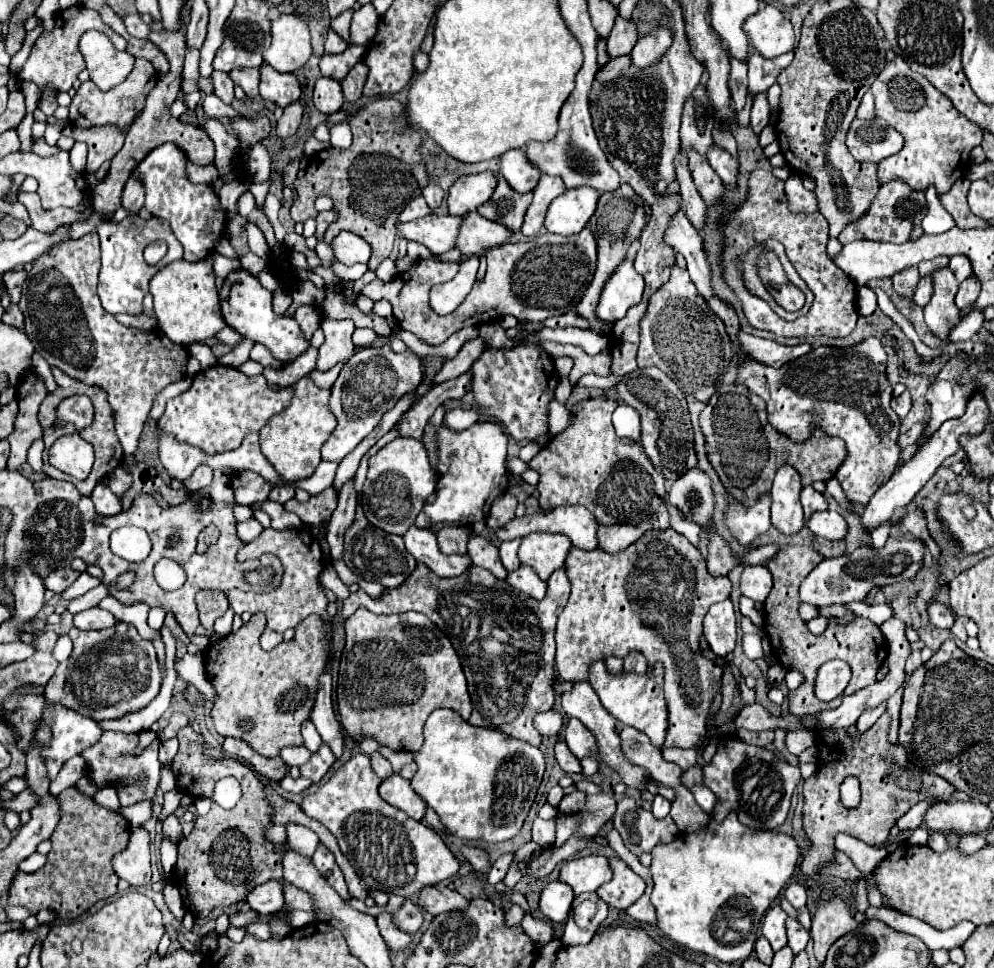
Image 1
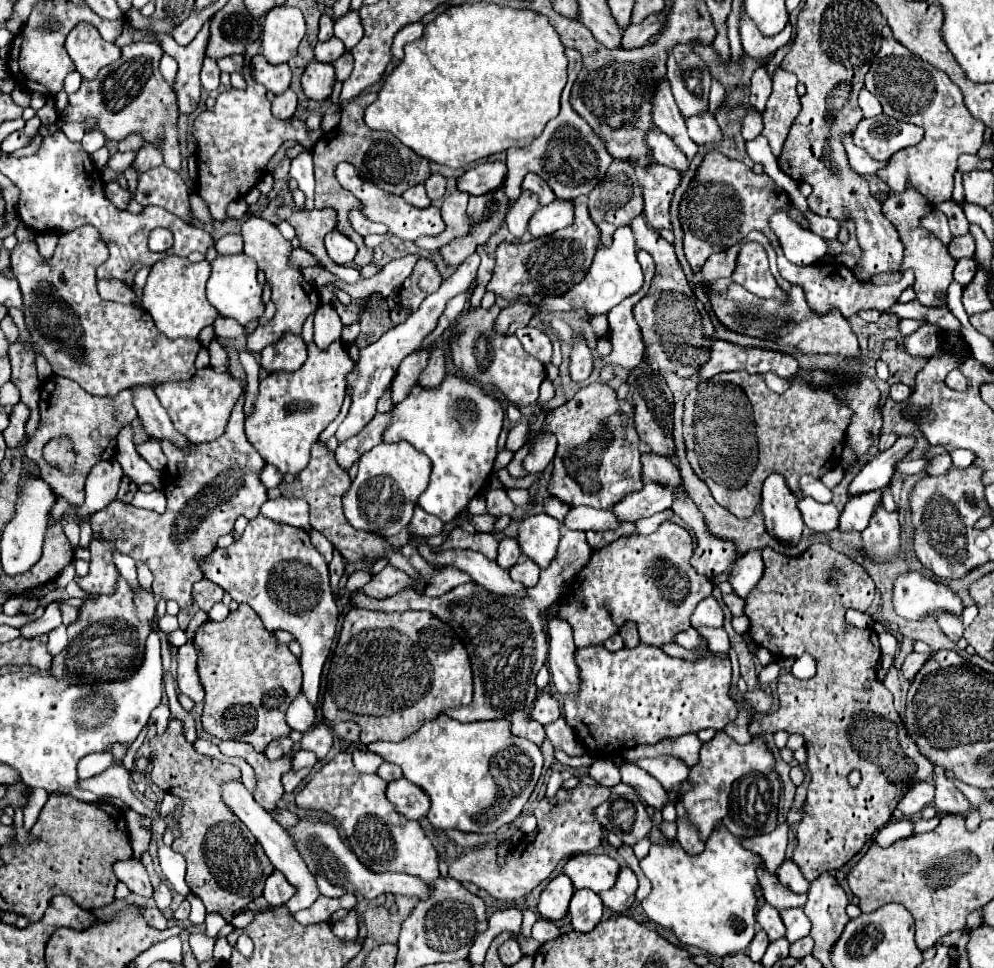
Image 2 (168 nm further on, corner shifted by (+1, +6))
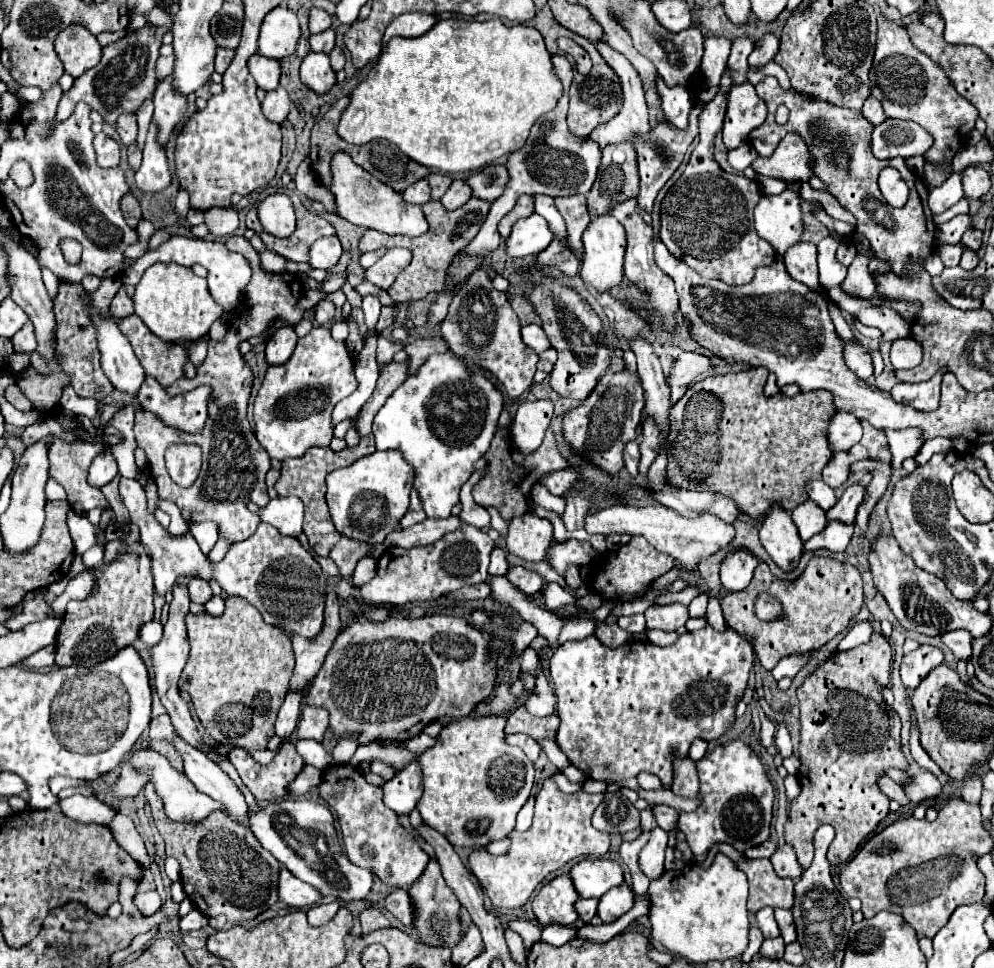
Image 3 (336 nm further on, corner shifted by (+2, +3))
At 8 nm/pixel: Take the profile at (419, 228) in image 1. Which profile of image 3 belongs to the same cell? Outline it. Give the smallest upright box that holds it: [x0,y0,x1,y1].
[328,152,428,236]

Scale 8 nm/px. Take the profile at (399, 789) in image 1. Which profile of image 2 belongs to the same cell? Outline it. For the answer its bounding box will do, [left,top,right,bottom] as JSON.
[387,777,429,819]

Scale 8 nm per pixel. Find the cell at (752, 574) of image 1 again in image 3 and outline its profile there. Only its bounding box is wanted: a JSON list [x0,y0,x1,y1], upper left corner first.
[720,550,758,592]

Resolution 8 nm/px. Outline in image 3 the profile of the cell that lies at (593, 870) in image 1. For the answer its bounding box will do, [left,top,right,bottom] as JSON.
[570,858,624,898]

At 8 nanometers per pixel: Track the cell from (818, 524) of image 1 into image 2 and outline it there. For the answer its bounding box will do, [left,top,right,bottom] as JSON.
[799,497,839,533]

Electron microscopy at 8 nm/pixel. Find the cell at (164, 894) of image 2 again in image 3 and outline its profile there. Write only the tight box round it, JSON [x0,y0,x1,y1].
[108,814,150,868]

